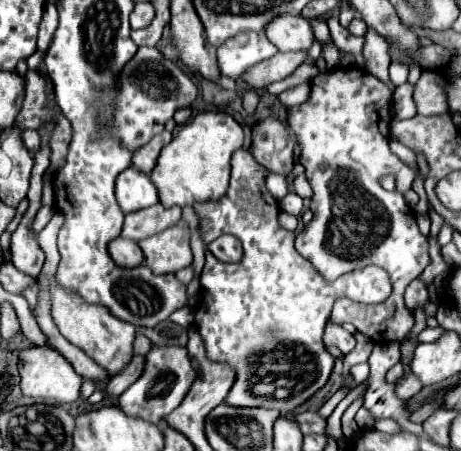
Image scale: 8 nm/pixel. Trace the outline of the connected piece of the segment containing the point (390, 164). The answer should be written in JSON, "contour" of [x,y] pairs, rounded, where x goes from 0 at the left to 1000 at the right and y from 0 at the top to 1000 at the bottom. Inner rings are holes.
{"contour":[[[738,149],[711,162],[690,162],[672,184],[672,220],[651,237],[625,242],[625,282],[642,295],[651,322],[651,361],[664,370],[664,392],[681,419],[672,463],[681,472],[677,490],[642,521],[642,557],[668,574],[681,596],[711,623],[725,623],[759,592],[820,588],[833,592],[855,627],[855,650],[820,676],[781,676],[759,663],[733,663],[720,685],[716,712],[725,721],[764,716],[781,738],[803,747],[811,761],[855,761],[872,756],[881,738],[898,725],[894,694],[876,681],[876,645],[894,619],[902,619],[920,592],[933,583],[928,530],[907,512],[907,494],[894,459],[885,459],[876,428],[894,419],[902,379],[889,375],[872,353],[863,353],[842,326],[846,299],[846,202],[833,184],[820,184],[798,157],[768,149]],[[850,384],[859,388],[859,424],[833,424],[820,392]]]}

